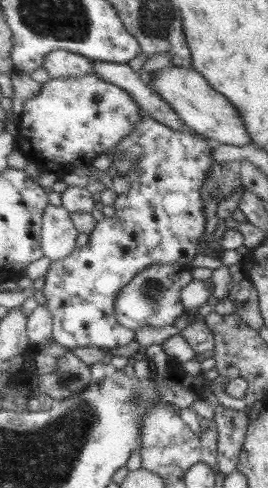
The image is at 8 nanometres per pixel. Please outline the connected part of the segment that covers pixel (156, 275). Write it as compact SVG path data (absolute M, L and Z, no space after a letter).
M155 265L148 267L119 295L117 320L126 328L140 330L146 326L166 328L174 326L176 320L187 314L187 307L182 299L182 292L194 281L192 270L177 265Z

